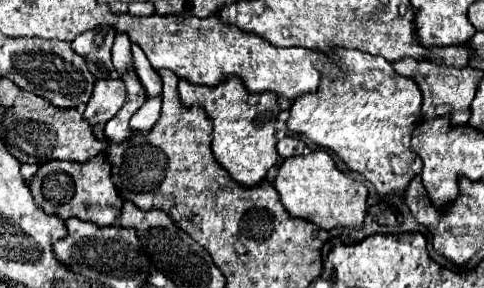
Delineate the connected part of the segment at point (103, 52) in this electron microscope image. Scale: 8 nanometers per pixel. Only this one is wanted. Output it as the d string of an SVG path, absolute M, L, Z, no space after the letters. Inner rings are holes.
M102 25L100 29L82 33L72 41L72 49L88 61L90 73L96 79L102 79L102 77L118 79L120 77L120 73L114 69L112 59L110 59L114 35L116 31L110 25Z

